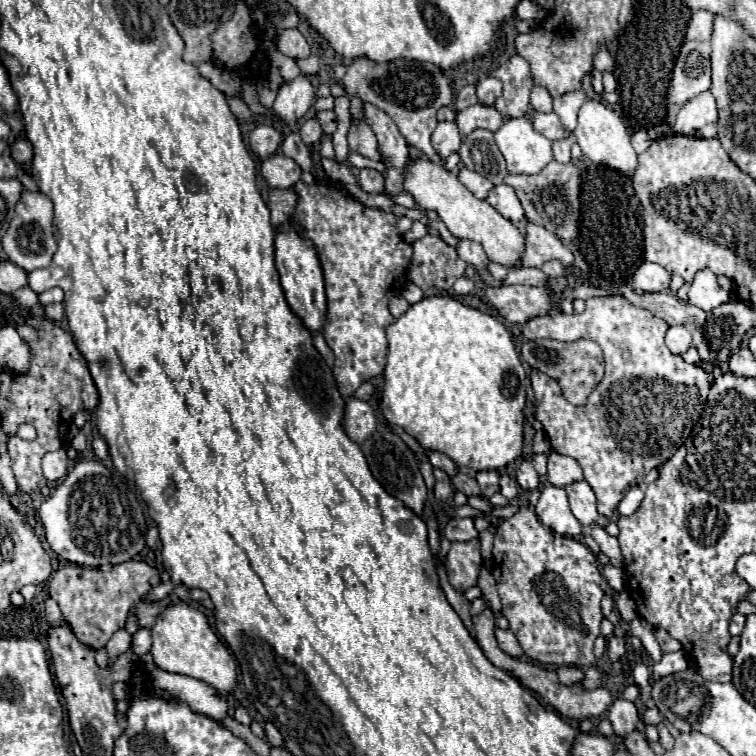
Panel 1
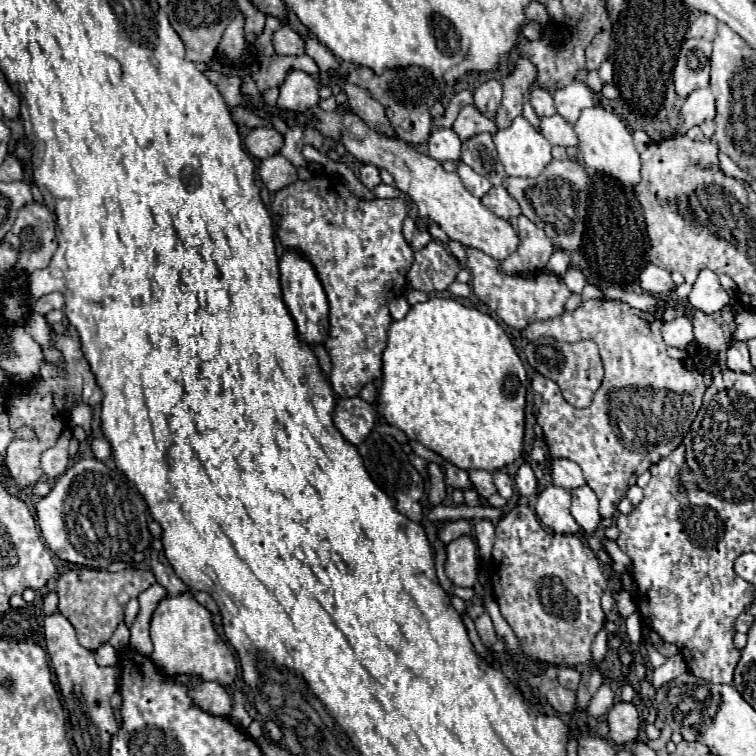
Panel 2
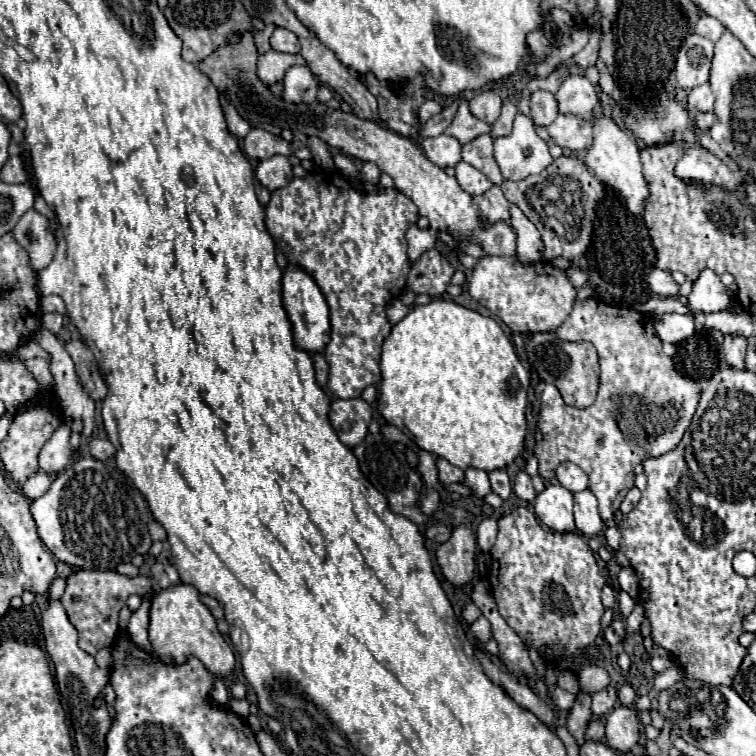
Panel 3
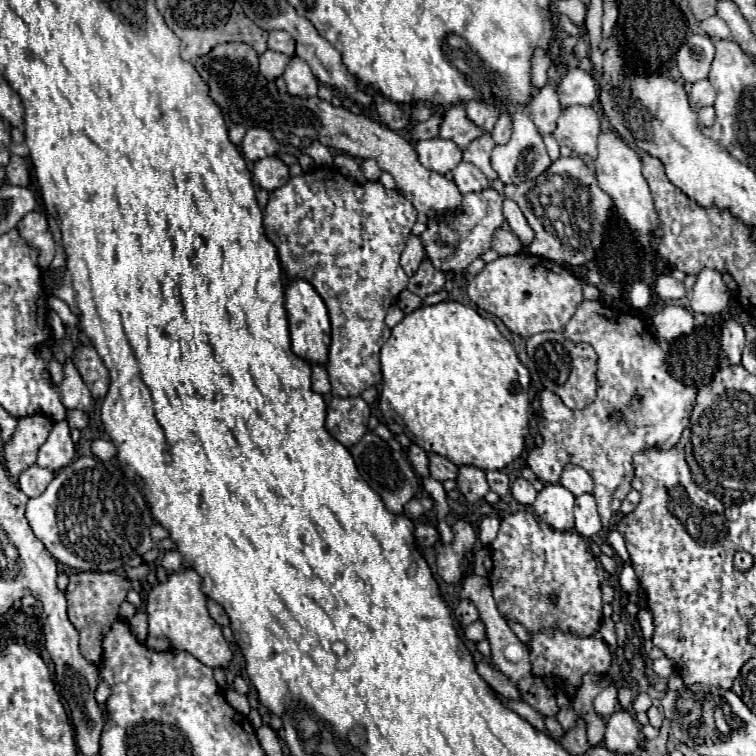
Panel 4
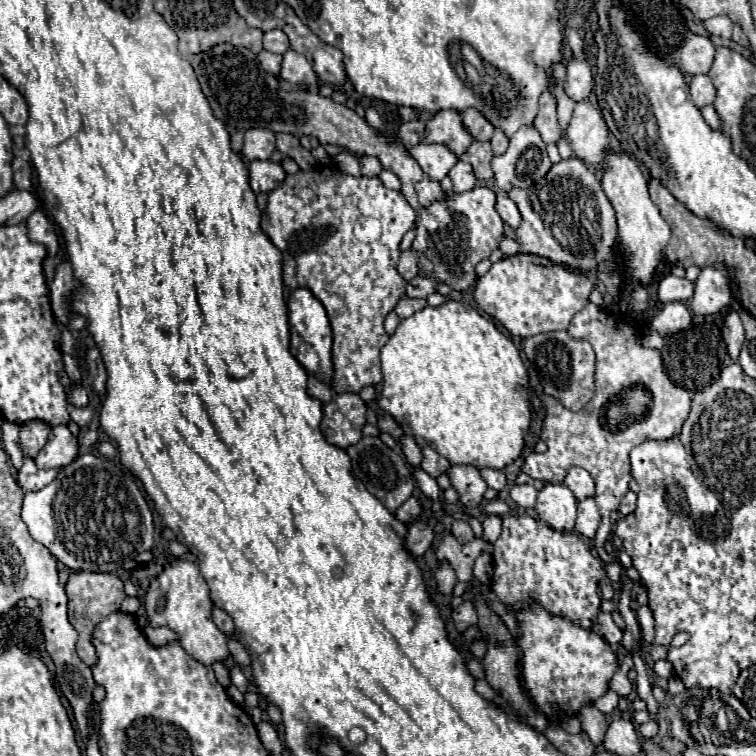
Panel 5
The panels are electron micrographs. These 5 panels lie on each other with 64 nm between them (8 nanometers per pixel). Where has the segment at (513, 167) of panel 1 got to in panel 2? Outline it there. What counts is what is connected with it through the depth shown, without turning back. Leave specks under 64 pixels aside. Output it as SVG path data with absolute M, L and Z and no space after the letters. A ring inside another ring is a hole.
M518 116L516 120L512 120L508 128L498 130L494 136L494 144L498 150L498 158L504 164L508 176L538 176L552 160L550 142L524 116Z

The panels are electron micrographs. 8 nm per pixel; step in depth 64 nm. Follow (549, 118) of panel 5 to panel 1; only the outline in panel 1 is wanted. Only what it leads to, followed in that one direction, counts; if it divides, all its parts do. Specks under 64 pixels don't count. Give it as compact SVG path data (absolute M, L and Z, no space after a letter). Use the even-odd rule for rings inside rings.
M534 86L530 94L530 106L538 112L552 112L552 96L544 86Z

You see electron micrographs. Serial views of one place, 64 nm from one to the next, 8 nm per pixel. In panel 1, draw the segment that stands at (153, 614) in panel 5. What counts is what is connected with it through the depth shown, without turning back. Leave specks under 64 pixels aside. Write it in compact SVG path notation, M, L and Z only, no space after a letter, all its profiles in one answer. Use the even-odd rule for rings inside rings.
M172 604L158 616L152 628L150 652L158 668L202 680L210 684L218 696L226 696L236 686L234 656L226 644L212 632L206 616L188 604Z

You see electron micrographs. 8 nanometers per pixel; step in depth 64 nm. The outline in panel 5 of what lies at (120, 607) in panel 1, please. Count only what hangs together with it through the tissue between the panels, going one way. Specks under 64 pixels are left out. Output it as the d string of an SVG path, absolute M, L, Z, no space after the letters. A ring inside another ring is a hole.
M70 572L68 584L66 584L66 594L68 594L68 618L70 618L70 624L78 632L78 644L76 644L78 656L84 660L84 664L88 664L92 668L98 662L96 660L96 648L92 644L94 628L108 614L120 610L120 604L126 598L124 584L114 574L102 574L102 572Z

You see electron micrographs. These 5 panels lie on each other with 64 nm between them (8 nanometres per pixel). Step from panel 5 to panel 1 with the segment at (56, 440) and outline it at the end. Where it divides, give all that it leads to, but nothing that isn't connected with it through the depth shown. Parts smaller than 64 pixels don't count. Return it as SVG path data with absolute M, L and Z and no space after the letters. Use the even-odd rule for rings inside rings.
M60 448L56 452L48 452L42 458L42 470L44 470L44 478L48 482L62 480L68 474L68 456L66 456L66 450Z

